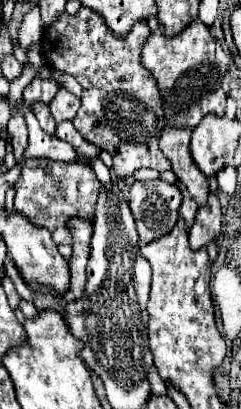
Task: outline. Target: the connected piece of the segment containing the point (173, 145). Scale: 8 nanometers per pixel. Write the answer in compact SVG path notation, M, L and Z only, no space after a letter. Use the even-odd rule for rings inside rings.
M167 126L161 132L159 148L165 154L165 158L171 162L175 176L187 186L187 190L193 196L193 200L199 206L203 206L207 202L209 184L207 184L205 174L197 168L197 164L191 158L189 140L191 140L191 130L189 128L175 130L175 128Z

